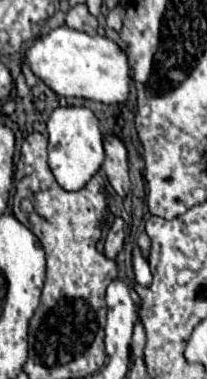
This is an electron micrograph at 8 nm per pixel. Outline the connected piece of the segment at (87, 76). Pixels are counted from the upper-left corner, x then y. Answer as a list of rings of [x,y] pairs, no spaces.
[[[59,26],[45,38],[37,40],[25,56],[35,76],[59,96],[87,98],[103,104],[123,104],[129,100],[129,58],[113,40],[105,36]]]

